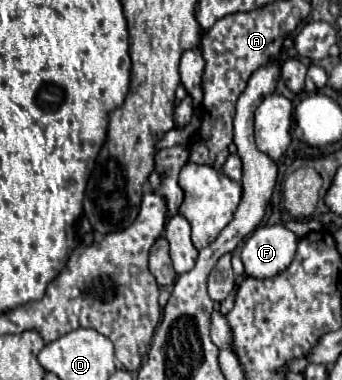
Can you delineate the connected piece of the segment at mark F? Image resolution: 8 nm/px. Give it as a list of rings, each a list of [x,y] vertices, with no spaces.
[[[261,226],[241,246],[245,274],[271,278],[285,272],[295,256],[299,238],[285,226]]]

